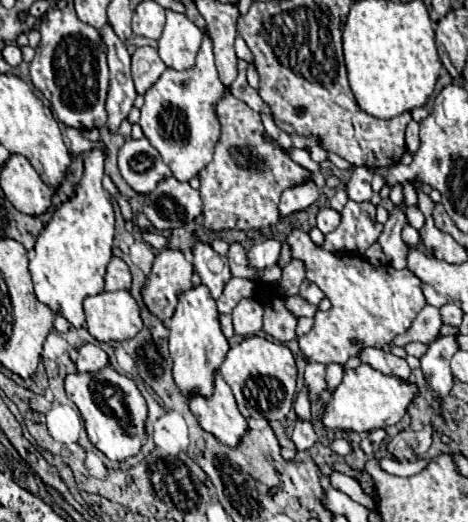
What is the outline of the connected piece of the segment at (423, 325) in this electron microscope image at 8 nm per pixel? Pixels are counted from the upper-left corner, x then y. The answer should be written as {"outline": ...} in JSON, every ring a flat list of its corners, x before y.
{"outline":[[425,305,425,309,421,309,421,313,415,317,413,325,409,327,409,331,403,333,403,335,397,335,393,339,393,345,405,347,407,343,413,343,413,341,431,343,433,339,437,339,437,333,439,333,441,325,443,323,441,323,439,309,431,307,431,305]]}

